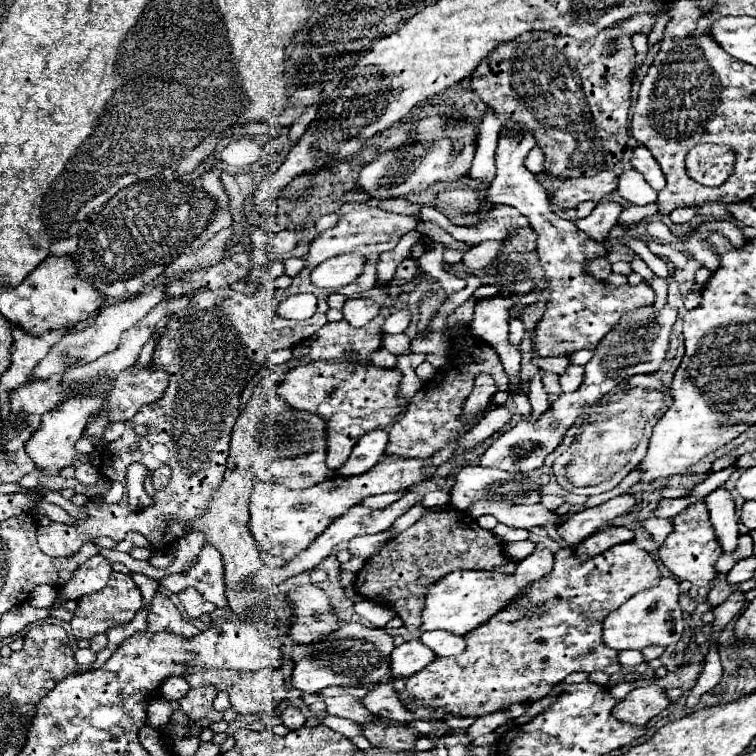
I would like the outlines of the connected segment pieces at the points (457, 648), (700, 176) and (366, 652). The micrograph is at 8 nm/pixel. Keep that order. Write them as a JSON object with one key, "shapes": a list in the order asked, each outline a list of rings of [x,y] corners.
{"shapes":[[[[434,630],[434,632],[424,632],[420,640],[434,650],[436,656],[458,656],[464,652],[466,642],[464,636],[446,632],[446,630]]],[[[698,144],[686,156],[686,172],[702,186],[722,186],[734,172],[734,160],[728,146]]],[[[342,622],[338,630],[334,630],[332,640],[322,640],[318,644],[308,646],[294,646],[292,648],[292,660],[294,660],[294,676],[292,686],[304,692],[320,692],[326,686],[338,684],[338,686],[356,686],[356,688],[374,688],[380,682],[392,682],[394,676],[390,672],[390,654],[394,650],[394,638],[382,630],[382,628],[368,628],[360,622]]]]}

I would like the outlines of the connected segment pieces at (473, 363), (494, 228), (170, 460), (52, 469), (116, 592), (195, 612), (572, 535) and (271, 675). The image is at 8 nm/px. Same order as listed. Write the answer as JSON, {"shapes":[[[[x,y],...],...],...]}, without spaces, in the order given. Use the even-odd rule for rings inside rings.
{"shapes":[[[[468,326],[452,330],[448,334],[448,340],[450,340],[448,364],[436,372],[434,380],[426,382],[416,392],[416,396],[410,400],[410,404],[406,406],[400,420],[392,424],[386,454],[430,458],[434,452],[442,450],[448,442],[456,440],[466,428],[466,424],[460,420],[460,416],[462,416],[464,402],[472,392],[474,378],[478,374],[490,374],[500,390],[508,390],[508,378],[504,374],[502,362],[498,360],[498,356],[494,356],[492,348],[488,348],[484,342],[476,340],[470,334]]],[[[422,206],[422,216],[426,216],[424,220],[434,220],[440,224],[456,240],[468,244],[480,244],[484,240],[506,240],[528,226],[528,220],[512,206],[494,206],[486,216],[480,218],[476,226],[454,226],[442,212],[428,206]]],[[[306,276],[306,282],[306,290],[318,298],[318,310],[316,316],[302,322],[284,320],[278,314],[278,306],[290,296],[290,290],[258,290],[254,296],[246,296],[232,288],[206,288],[190,300],[188,308],[170,318],[150,362],[154,368],[162,368],[170,374],[166,396],[154,404],[142,406],[136,416],[126,422],[126,432],[118,440],[106,444],[100,454],[100,472],[108,480],[126,484],[128,466],[138,462],[146,466],[148,472],[154,472],[158,466],[168,466],[172,470],[168,486],[164,490],[154,490],[152,480],[146,478],[144,490],[154,496],[156,502],[144,510],[130,510],[126,498],[120,504],[102,502],[102,508],[90,508],[88,502],[88,520],[76,520],[76,526],[60,522],[38,526],[38,546],[44,554],[70,556],[76,554],[82,544],[98,536],[120,542],[128,532],[140,532],[154,548],[164,548],[188,532],[190,518],[202,514],[208,496],[218,488],[218,482],[222,482],[232,426],[240,414],[242,390],[268,360],[270,352],[292,348],[312,338],[328,322],[326,298],[332,290],[316,288],[310,276]],[[136,424],[146,424],[150,432],[140,438],[134,432]],[[134,444],[138,448],[130,450]]],[[[98,394],[94,396],[70,396],[58,410],[42,416],[42,426],[38,432],[34,432],[30,436],[30,440],[26,442],[26,454],[32,458],[34,466],[38,470],[42,470],[42,476],[40,476],[40,482],[38,482],[38,488],[44,488],[44,490],[52,490],[52,492],[62,492],[66,486],[66,480],[60,478],[60,470],[66,468],[66,466],[72,466],[76,462],[82,462],[82,464],[92,464],[92,458],[88,454],[78,454],[74,450],[74,444],[76,440],[82,438],[84,430],[86,430],[86,422],[90,418],[92,412],[98,412],[102,408],[102,398]]],[[[112,572],[110,580],[108,580],[108,586],[102,592],[96,592],[92,596],[82,596],[82,600],[78,600],[78,608],[76,608],[74,618],[70,622],[72,634],[76,638],[86,638],[86,640],[90,640],[96,634],[106,634],[110,628],[130,622],[140,612],[142,604],[144,604],[142,602],[142,592],[134,584],[130,574]]],[[[186,588],[186,590],[182,590],[182,592],[178,594],[178,598],[180,598],[180,602],[182,602],[182,606],[184,606],[184,610],[186,610],[186,614],[188,614],[190,618],[198,618],[198,616],[202,616],[202,614],[206,614],[206,612],[212,612],[212,610],[216,608],[212,602],[204,600],[202,594],[200,594],[196,588]]],[[[622,494],[622,496],[616,496],[616,498],[612,498],[600,506],[584,508],[582,512],[566,516],[566,520],[558,528],[558,536],[568,546],[574,546],[574,544],[586,540],[586,536],[604,528],[608,524],[608,520],[628,512],[634,504],[636,504],[636,496]]],[[[206,670],[206,672],[192,672],[190,676],[184,676],[186,682],[196,686],[214,686],[216,690],[226,690],[232,702],[234,712],[238,714],[270,714],[274,712],[286,698],[288,698],[288,682],[282,672],[230,672],[230,670]]]]}

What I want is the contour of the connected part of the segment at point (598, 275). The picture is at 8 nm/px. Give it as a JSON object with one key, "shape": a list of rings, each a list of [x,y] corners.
{"shape":[[[594,256],[594,258],[590,258],[590,260],[584,264],[584,270],[586,270],[590,276],[594,276],[596,280],[604,280],[604,278],[608,278],[608,274],[612,272],[612,264],[608,262],[606,256]]]}

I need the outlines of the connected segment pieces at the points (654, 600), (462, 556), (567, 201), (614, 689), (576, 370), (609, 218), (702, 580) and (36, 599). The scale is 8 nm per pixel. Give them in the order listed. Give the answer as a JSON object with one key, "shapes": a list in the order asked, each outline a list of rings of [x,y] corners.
{"shapes":[[[[662,578],[658,586],[632,596],[618,610],[610,612],[604,620],[604,644],[622,652],[622,650],[642,650],[646,646],[670,646],[682,638],[684,618],[678,604],[680,590],[674,578]]],[[[452,508],[428,512],[416,522],[416,536],[398,534],[382,546],[356,576],[356,588],[368,598],[380,598],[394,608],[408,630],[420,628],[420,612],[424,608],[426,590],[454,570],[498,570],[516,572],[516,562],[504,556],[502,540],[490,530],[480,528],[472,518]]],[[[612,170],[600,172],[592,178],[574,178],[564,180],[558,184],[558,188],[552,194],[552,204],[556,208],[576,208],[580,202],[592,200],[600,202],[606,194],[614,192],[618,188],[618,176]]],[[[626,680],[626,682],[620,682],[616,686],[610,686],[610,694],[618,694],[618,698],[624,698],[634,688],[636,688],[636,680]]],[[[570,364],[566,372],[560,374],[560,386],[564,392],[574,392],[582,384],[582,378],[584,378],[584,368]]],[[[602,202],[594,208],[594,212],[588,218],[576,220],[576,226],[592,240],[606,240],[608,232],[616,226],[618,216],[622,212],[622,206],[616,202]]],[[[698,500],[696,504],[688,506],[686,510],[682,510],[680,514],[676,514],[674,518],[670,518],[670,522],[674,524],[672,534],[666,538],[666,542],[662,544],[662,548],[658,550],[658,558],[660,562],[678,578],[678,580],[688,580],[694,586],[708,586],[716,576],[716,560],[724,554],[722,546],[718,544],[718,536],[710,524],[708,518],[708,508],[704,500]]],[[[36,586],[34,588],[34,592],[30,594],[30,598],[28,598],[28,604],[30,606],[34,606],[34,608],[50,608],[52,604],[54,604],[54,588],[52,586]]]]}

